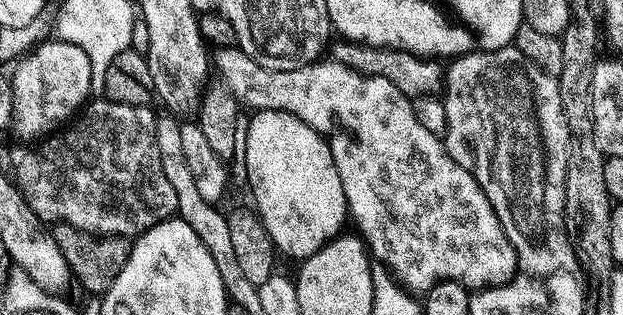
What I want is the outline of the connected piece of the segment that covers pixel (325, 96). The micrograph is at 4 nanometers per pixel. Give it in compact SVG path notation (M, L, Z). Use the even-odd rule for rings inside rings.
M231 47L231 49L219 51L218 61L216 57L216 69L222 72L222 77L226 80L227 87L244 104L251 105L251 110L271 109L272 111L291 113L296 115L296 119L308 123L308 127L312 127L318 133L328 135L330 150L336 163L336 171L340 171L340 179L344 183L344 195L346 196L346 207L349 216L352 218L352 221L358 224L358 229L362 232L363 239L367 241L365 244L368 246L369 252L379 262L385 264L394 277L407 290L422 295L425 294L427 289L432 288L437 281L458 281L461 285L465 285L467 290L473 291L485 287L503 285L505 281L513 280L514 274L519 272L520 269L518 257L515 256L514 249L510 246L510 240L507 239L502 225L498 222L498 217L495 215L490 201L478 185L478 180L474 178L474 174L469 173L464 167L460 167L460 163L456 163L446 154L443 138L439 134L427 131L421 123L416 123L416 113L411 98L405 97L401 88L395 82L393 85L386 77L365 77L364 74L357 73L356 70L349 69L348 66L341 65L338 61L326 60L319 59L313 65L305 65L292 71L276 71L275 69L260 67L260 63L256 63L244 50Z

